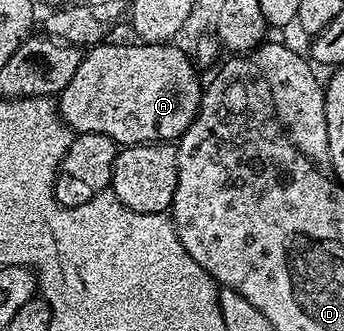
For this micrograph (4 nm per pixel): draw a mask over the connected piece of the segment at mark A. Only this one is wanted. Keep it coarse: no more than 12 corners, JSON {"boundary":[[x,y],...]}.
{"boundary":[[173,42],[90,47],[59,107],[118,146],[180,141],[198,65]]}

